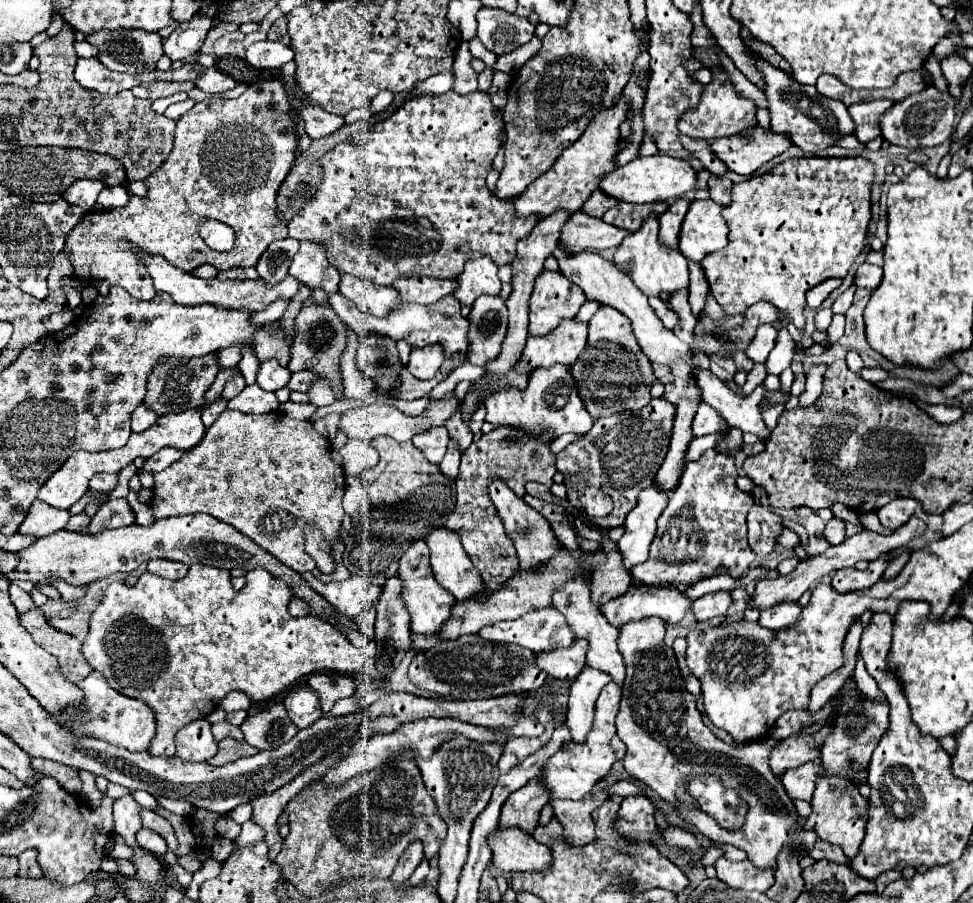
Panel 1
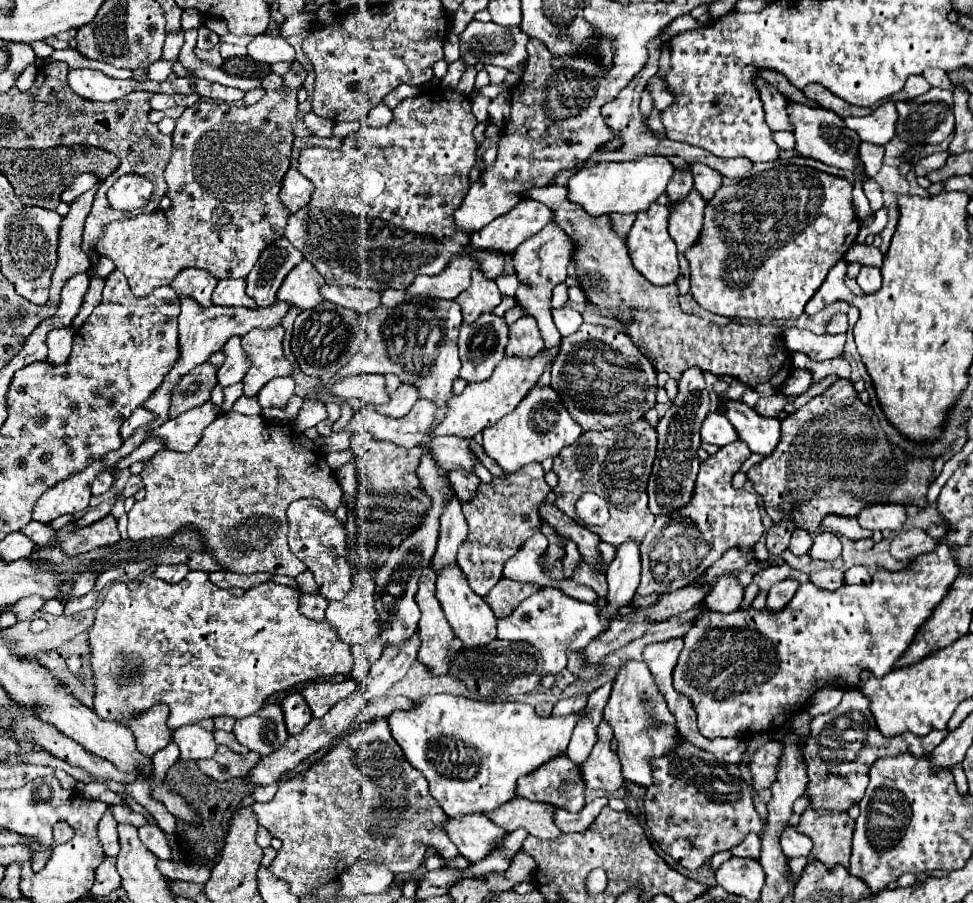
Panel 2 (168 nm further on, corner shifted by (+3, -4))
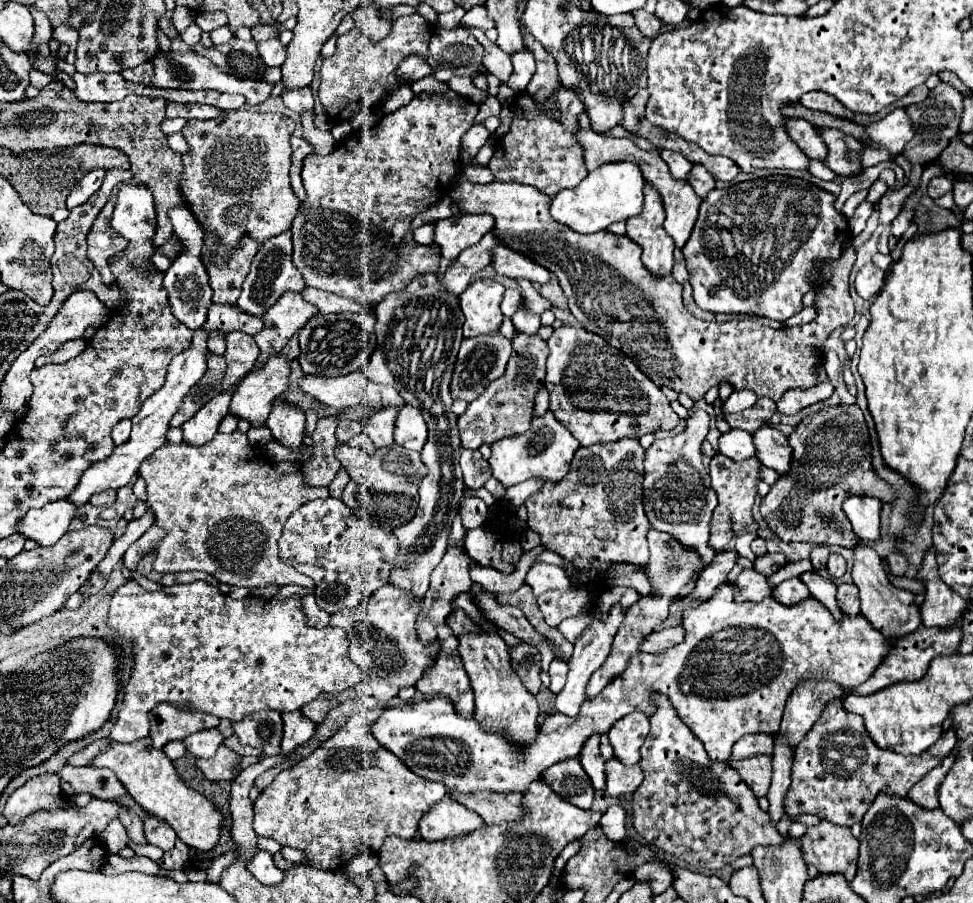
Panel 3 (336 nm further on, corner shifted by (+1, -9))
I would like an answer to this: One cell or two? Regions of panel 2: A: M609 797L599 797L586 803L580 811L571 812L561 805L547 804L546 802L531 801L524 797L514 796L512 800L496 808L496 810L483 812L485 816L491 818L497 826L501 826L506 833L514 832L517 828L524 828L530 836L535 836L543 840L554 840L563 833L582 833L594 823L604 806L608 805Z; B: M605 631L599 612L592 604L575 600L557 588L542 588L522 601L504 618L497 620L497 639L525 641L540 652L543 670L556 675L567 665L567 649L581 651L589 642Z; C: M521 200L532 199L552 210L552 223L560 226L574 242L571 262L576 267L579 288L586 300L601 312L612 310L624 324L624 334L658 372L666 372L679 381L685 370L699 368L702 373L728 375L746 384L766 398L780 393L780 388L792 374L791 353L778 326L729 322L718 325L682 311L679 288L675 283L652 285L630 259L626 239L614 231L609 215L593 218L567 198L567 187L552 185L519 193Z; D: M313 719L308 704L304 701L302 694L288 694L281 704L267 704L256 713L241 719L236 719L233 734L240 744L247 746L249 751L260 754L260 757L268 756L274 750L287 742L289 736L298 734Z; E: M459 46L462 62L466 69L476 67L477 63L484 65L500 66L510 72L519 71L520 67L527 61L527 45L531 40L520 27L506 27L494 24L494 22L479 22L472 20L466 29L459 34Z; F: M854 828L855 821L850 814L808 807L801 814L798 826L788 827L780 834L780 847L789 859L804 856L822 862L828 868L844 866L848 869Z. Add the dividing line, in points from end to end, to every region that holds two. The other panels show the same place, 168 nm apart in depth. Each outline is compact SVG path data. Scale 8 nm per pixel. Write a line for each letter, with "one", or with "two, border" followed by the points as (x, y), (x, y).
A: two, border (555, 805), (552, 815), (553, 823), (563, 832)
B: one
C: one
D: two, border (279, 704), (283, 714), (285, 729), (289, 735)
E: one
F: two, border (794, 828), (811, 841), (811, 858)

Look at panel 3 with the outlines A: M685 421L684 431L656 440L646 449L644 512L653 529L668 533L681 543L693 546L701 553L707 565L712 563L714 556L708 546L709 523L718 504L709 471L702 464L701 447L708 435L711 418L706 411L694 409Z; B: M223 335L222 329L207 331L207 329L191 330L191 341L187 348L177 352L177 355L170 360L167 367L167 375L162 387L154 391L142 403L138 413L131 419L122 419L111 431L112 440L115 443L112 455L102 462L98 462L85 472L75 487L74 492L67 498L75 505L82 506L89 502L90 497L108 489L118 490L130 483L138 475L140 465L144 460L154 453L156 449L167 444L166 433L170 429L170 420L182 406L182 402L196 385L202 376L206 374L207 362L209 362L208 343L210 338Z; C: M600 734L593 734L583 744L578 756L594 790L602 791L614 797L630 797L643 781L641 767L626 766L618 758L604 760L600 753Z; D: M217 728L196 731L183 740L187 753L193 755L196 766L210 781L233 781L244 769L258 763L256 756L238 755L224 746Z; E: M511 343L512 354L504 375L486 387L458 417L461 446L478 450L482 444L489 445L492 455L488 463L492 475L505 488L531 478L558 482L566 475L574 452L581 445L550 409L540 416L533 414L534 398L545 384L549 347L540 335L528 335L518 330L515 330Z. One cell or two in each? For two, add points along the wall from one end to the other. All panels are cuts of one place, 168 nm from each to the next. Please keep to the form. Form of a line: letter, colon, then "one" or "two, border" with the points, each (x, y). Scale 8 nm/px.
A: one
B: two, border (131, 419), (129, 436), (124, 442), (115, 446)
C: two, border (605, 761), (605, 775), (603, 789)
D: two, border (222, 743), (209, 758), (197, 759)
E: two, border (533, 414), (529, 426), (524, 431), (500, 438), (489, 445)

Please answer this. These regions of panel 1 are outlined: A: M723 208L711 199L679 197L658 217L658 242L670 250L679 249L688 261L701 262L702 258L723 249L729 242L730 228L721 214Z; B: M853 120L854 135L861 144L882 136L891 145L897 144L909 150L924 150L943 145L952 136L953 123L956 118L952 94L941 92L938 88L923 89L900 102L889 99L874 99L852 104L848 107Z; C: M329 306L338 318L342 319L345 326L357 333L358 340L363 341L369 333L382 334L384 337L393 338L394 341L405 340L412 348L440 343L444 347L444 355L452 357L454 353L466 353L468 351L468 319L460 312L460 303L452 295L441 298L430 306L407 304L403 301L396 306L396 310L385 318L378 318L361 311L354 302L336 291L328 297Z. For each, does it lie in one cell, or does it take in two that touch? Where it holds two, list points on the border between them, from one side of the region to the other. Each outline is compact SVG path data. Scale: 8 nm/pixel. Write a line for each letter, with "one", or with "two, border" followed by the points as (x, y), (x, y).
A: two, border (691, 198), (680, 225), (678, 248)
B: two, border (893, 103), (879, 118), (881, 135)
C: one

